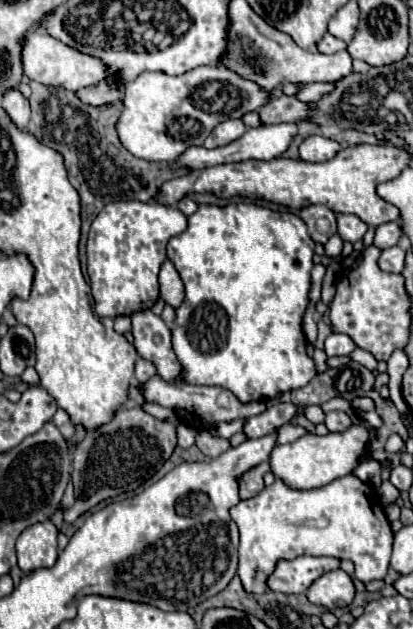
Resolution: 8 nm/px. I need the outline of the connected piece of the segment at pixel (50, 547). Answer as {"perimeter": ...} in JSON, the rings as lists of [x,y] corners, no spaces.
{"perimeter":[[[51,521],[35,523],[25,529],[17,543],[17,561],[23,573],[31,573],[41,567],[53,567],[57,561],[57,529]]]}

